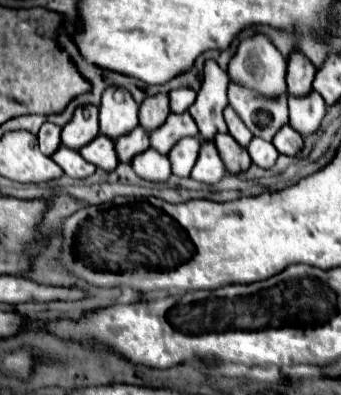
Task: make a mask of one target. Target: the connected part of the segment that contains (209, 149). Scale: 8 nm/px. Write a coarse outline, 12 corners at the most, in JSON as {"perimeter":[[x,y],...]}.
{"perimeter":[[203,143],[191,179],[215,185],[225,175],[215,143]]}

